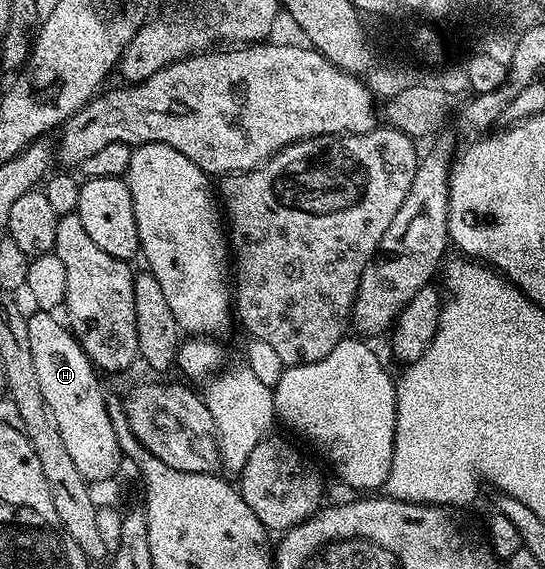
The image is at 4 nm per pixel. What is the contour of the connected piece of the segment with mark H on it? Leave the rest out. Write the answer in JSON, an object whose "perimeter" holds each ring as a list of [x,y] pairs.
{"perimeter":[[[33,310],[27,316],[28,323],[28,343],[31,344],[32,359],[36,368],[37,379],[40,382],[40,393],[44,396],[45,405],[48,406],[53,416],[53,421],[60,431],[60,437],[64,440],[64,445],[68,450],[68,455],[75,461],[75,466],[79,468],[80,475],[84,475],[88,483],[98,483],[113,480],[121,470],[124,460],[122,441],[118,439],[118,433],[114,427],[111,415],[108,413],[104,391],[100,383],[101,374],[97,371],[94,363],[83,347],[78,342],[78,338],[56,316],[49,310]]]}

